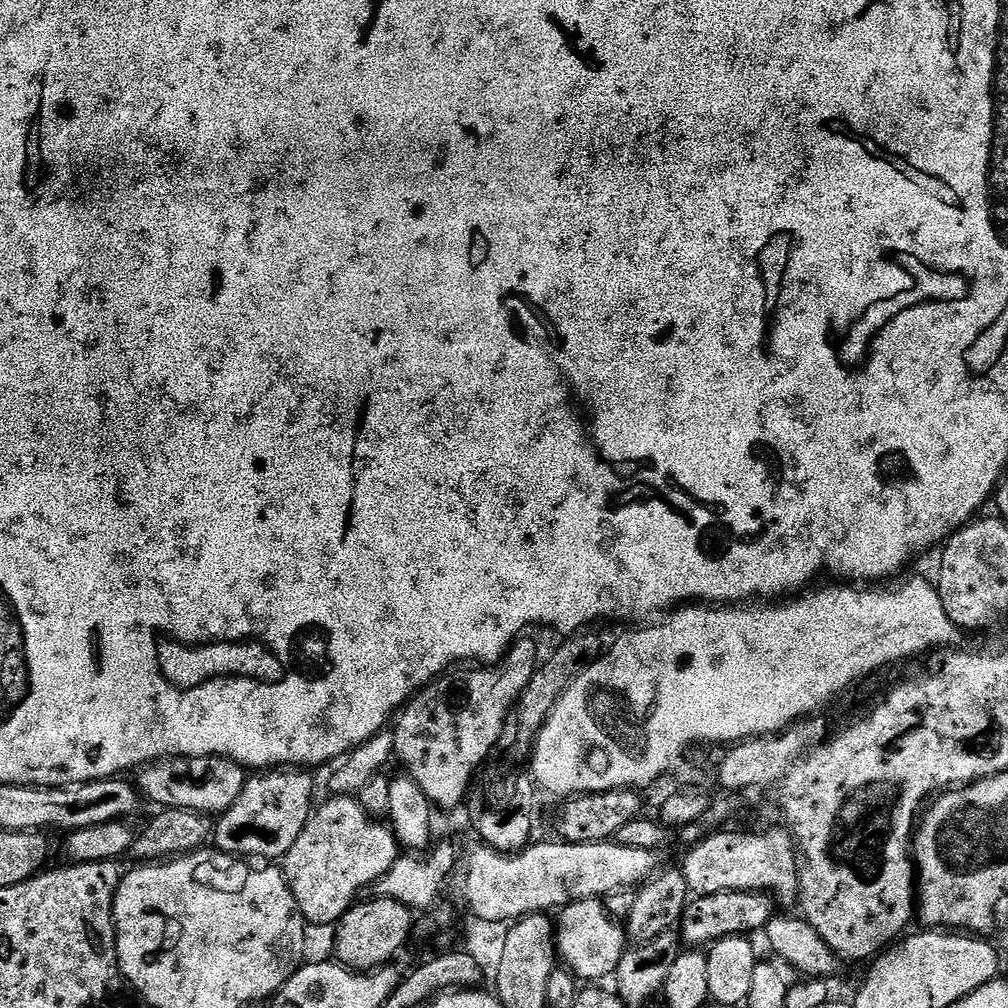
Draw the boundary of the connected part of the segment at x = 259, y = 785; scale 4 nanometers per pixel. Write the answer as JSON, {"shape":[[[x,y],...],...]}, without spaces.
{"shape":[[[264,770],[259,774],[252,774],[245,779],[242,794],[215,821],[214,844],[221,852],[235,854],[240,858],[252,858],[248,856],[265,856],[265,861],[276,862],[298,842],[298,834],[306,826],[306,822],[312,816],[314,803],[312,804],[312,780],[304,770]]]}

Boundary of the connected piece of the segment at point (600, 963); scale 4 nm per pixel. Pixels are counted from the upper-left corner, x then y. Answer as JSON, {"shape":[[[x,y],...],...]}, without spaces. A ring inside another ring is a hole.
{"shape":[[[599,899],[577,900],[567,905],[559,916],[554,935],[556,951],[563,967],[580,982],[602,982],[598,980],[604,980],[607,976],[609,979],[626,951],[625,929],[609,916]]]}

